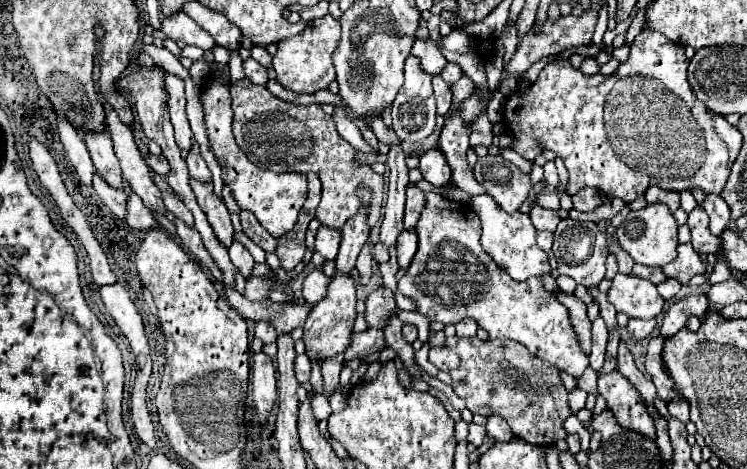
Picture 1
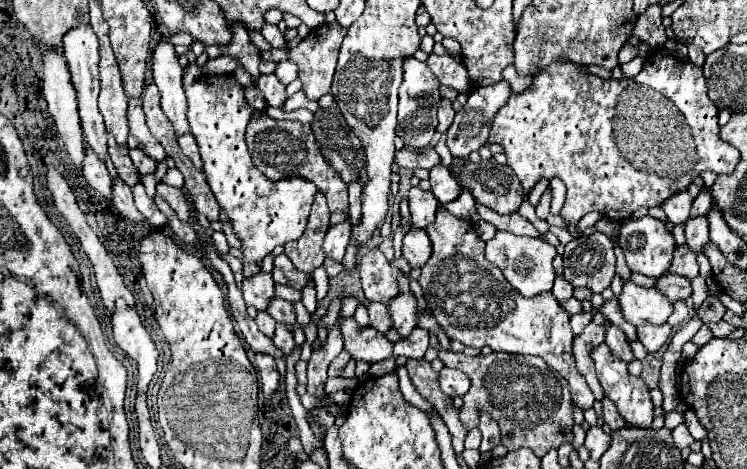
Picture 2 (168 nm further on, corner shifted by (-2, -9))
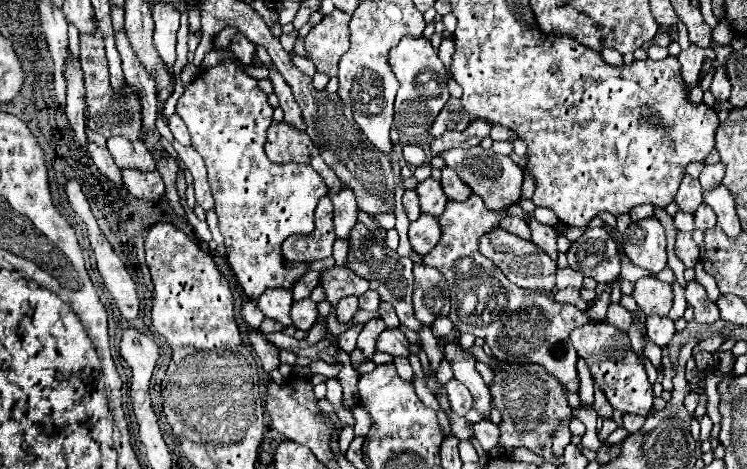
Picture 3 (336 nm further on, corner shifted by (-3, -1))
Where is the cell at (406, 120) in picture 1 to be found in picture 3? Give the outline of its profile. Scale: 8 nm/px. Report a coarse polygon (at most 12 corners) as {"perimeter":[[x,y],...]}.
{"perimeter":[[426,36],[388,64],[400,82],[394,128],[426,132],[448,102],[448,70]]}

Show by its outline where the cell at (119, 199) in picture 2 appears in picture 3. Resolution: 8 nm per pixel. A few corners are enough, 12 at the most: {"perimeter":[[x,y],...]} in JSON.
{"perimeter":[[88,142],[88,156],[98,170],[122,188],[120,168],[110,152]]}

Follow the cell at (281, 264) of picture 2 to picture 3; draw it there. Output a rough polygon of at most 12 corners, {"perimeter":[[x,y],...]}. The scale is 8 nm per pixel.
{"perimeter":[[338,266],[322,272],[330,304],[364,294],[370,284]]}

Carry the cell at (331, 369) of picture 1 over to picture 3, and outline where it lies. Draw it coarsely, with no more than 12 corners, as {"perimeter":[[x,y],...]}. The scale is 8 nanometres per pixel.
{"perimeter":[[354,324],[340,334],[340,348],[352,352],[356,348],[362,324]]}

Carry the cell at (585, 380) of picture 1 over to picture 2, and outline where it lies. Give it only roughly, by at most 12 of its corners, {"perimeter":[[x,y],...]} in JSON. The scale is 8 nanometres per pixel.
{"perimeter":[[603,398],[603,422],[611,430],[621,428],[625,420],[617,414],[617,408]]}

